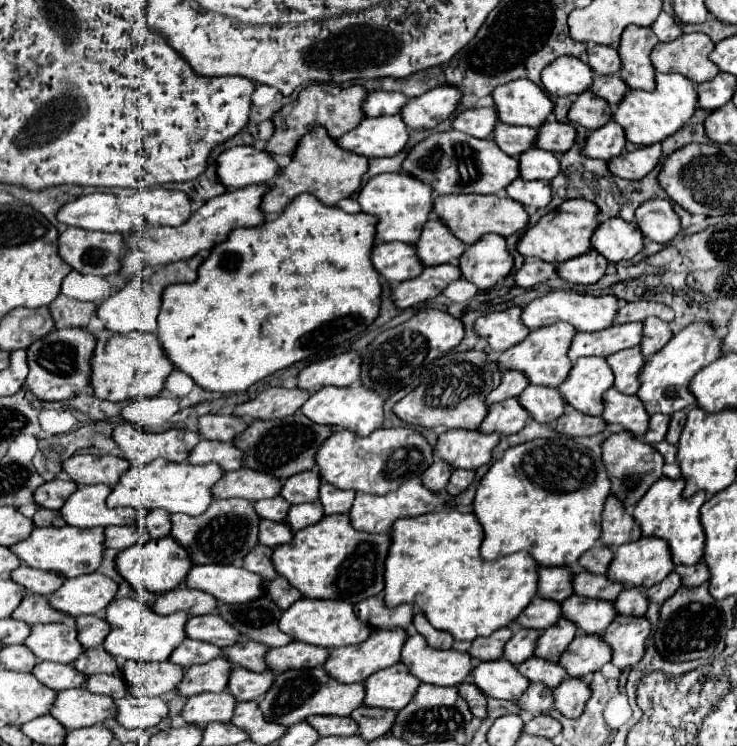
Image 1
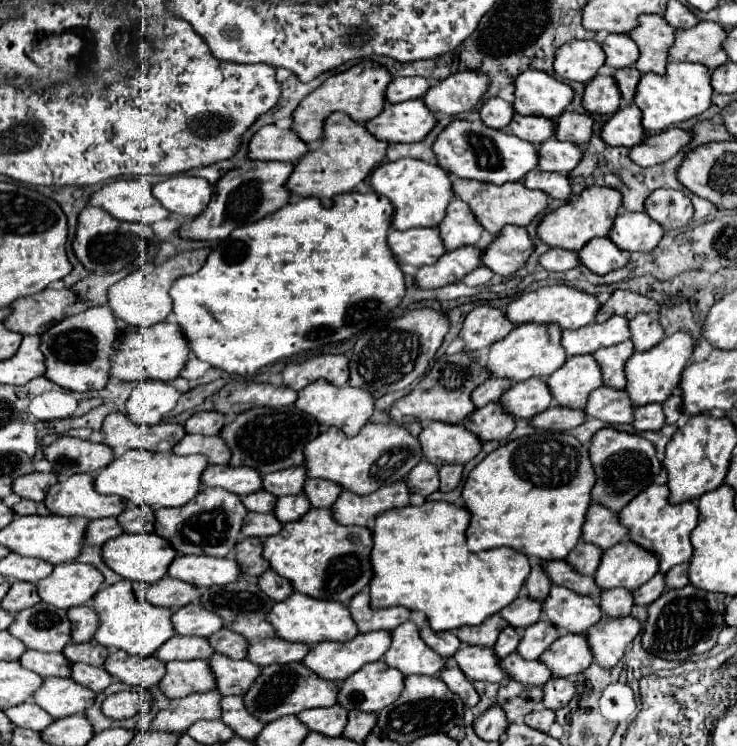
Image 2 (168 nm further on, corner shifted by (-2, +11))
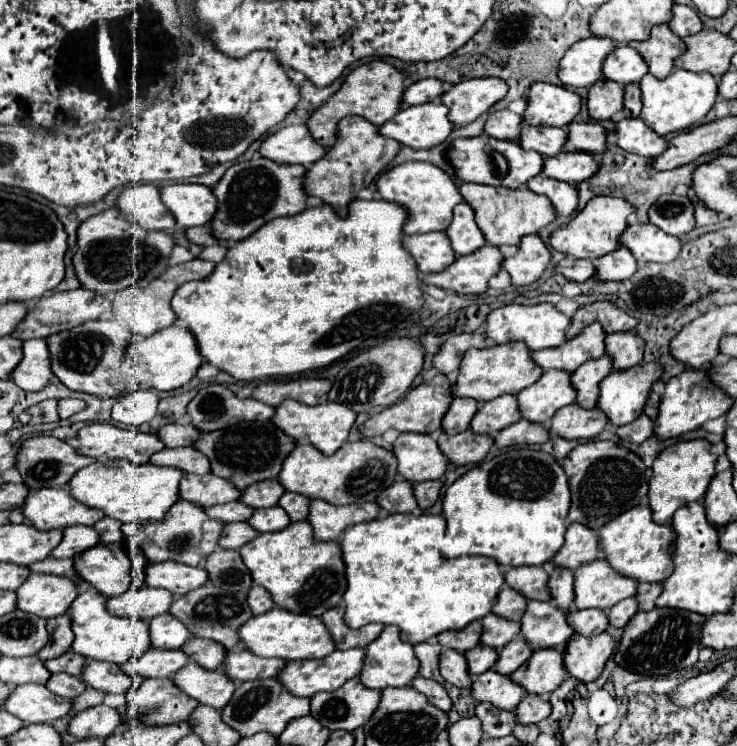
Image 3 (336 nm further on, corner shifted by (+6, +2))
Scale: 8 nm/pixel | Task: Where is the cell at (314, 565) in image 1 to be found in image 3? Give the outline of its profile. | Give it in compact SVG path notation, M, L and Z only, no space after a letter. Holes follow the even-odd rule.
M307 521L291 523L287 529L277 533L261 533L249 545L243 545L239 553L249 567L253 581L265 587L279 607L293 613L321 617L325 611L341 605L343 601L347 577L341 543L317 541L313 537L313 527Z

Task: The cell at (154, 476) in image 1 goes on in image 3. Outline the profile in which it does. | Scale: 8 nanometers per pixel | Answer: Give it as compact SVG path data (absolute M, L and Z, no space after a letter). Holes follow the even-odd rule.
M109 459L107 463L99 463L95 461L93 465L81 469L75 473L75 477L69 481L69 493L95 509L105 511L107 517L119 519L121 523L131 523L131 521L157 521L161 517L165 517L165 513L169 511L169 507L173 503L177 503L179 499L179 481L185 473L181 473L181 469L173 469L173 467L153 467L151 463L145 465L133 465L131 461L125 459Z

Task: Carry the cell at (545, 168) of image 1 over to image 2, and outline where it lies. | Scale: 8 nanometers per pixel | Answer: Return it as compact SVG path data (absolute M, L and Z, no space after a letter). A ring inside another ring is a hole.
M557 138L547 140L539 146L539 168L547 172L569 174L583 158L583 148L571 142L561 142Z

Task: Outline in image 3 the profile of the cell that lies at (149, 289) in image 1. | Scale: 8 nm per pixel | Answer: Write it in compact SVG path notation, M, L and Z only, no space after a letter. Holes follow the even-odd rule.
M193 259L193 261L187 261L183 265L175 265L175 267L169 267L161 277L153 279L147 287L131 287L131 289L125 289L119 293L117 301L115 301L115 309L113 309L113 315L115 319L123 321L133 333L137 335L143 335L143 337L149 337L169 325L175 323L175 313L169 305L175 289L187 281L193 281L193 279L205 279L211 271L215 269L215 263L211 261L205 261L205 259Z

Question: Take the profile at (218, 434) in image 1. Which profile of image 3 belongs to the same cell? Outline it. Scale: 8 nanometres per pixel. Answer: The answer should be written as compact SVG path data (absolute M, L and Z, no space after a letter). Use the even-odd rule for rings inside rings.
M179 423L165 425L165 427L159 431L159 437L161 437L161 441L163 441L167 447L193 445L193 441L197 441L199 435L201 435L201 431L199 431L199 429L193 429L193 425L179 425Z

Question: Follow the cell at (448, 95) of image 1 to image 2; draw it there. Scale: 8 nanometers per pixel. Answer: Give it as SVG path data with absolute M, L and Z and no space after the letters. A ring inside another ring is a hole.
M479 70L457 72L451 74L447 80L441 80L435 86L431 86L423 100L435 112L459 114L473 110L479 104L479 100L485 96L487 88L489 88L487 72Z

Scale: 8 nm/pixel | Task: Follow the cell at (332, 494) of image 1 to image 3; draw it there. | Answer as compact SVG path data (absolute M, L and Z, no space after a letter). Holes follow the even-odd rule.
M285 491L283 497L279 499L279 505L287 511L287 515L291 517L291 521L307 519L309 503L311 503L309 497L303 497L303 495L299 495L299 493L289 493L289 491Z

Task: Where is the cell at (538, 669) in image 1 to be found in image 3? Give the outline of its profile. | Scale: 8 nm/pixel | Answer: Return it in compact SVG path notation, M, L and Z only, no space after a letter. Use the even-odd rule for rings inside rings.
M489 669L489 671L473 677L471 691L477 701L493 703L499 709L517 707L521 697L525 695L525 689L521 689L511 677L501 675L495 669Z

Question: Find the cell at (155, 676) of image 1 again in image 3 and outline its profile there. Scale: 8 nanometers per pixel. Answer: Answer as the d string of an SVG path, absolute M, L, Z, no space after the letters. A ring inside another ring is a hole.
M93 659L85 663L81 679L87 687L93 687L101 693L127 693L129 689L137 687L135 679L127 675L119 665Z

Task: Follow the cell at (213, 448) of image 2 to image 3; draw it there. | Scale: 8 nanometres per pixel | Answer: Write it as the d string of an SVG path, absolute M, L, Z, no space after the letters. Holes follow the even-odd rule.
M175 447L175 449L163 449L159 453L155 453L149 459L153 465L161 465L161 467L177 467L185 473L197 473L197 475L205 475L211 471L209 459L199 453L193 447Z

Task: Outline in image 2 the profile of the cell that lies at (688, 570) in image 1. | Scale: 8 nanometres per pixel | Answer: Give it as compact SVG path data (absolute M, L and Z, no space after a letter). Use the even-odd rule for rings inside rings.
M679 564L675 568L671 568L667 574L665 574L665 588L683 588L689 584L687 580L687 566L689 564Z

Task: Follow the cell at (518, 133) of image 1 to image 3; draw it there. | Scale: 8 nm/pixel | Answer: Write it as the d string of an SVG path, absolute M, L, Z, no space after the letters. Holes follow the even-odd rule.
M523 125L519 145L523 149L537 151L543 157L555 157L563 149L565 139L567 139L565 129L559 129L559 127L541 127L541 129L537 129L537 127Z

